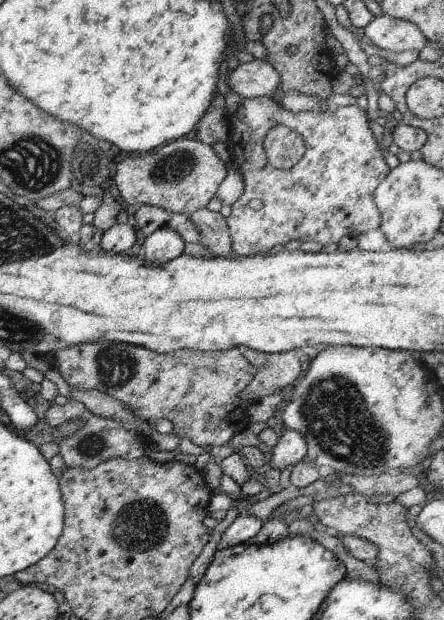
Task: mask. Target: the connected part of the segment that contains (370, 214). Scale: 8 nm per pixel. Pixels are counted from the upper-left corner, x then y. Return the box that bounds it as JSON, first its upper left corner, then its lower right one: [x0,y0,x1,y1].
[225,96,391,258]

